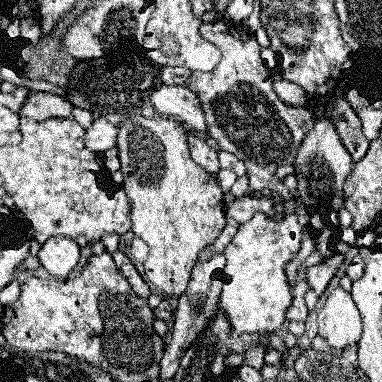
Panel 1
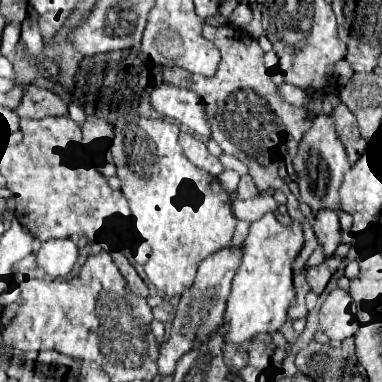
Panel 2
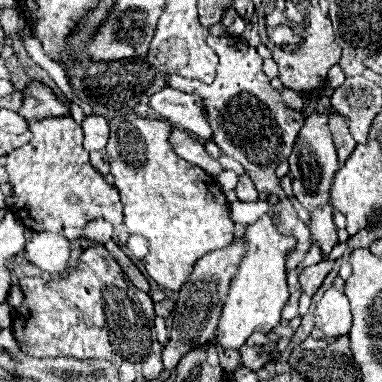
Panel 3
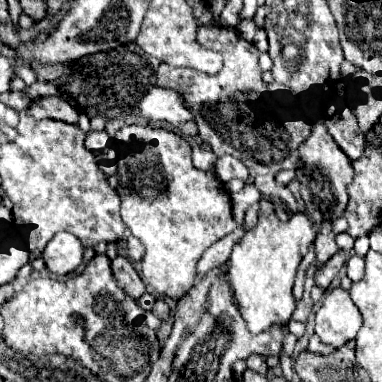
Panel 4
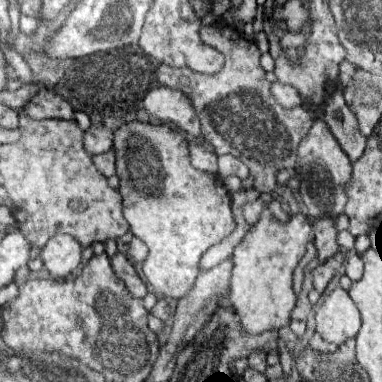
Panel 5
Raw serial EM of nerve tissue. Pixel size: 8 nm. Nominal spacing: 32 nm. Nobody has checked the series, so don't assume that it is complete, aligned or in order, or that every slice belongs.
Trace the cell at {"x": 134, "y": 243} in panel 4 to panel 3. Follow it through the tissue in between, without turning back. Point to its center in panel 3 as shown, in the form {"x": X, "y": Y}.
{"x": 138, "y": 244}

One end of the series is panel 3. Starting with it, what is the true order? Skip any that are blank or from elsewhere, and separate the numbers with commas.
3, 2, 1, 5, 4

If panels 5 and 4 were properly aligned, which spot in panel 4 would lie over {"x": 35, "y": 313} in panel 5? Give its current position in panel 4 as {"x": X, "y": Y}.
{"x": 35, "y": 313}

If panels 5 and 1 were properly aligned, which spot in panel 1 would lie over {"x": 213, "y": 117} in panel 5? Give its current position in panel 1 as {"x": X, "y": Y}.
{"x": 214, "y": 113}

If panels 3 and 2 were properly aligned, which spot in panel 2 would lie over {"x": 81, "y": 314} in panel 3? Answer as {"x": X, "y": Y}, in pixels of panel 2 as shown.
{"x": 74, "y": 314}

